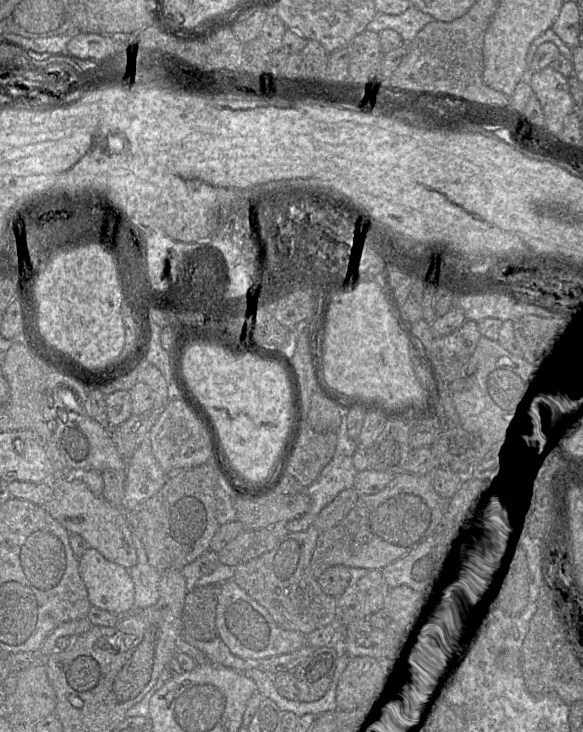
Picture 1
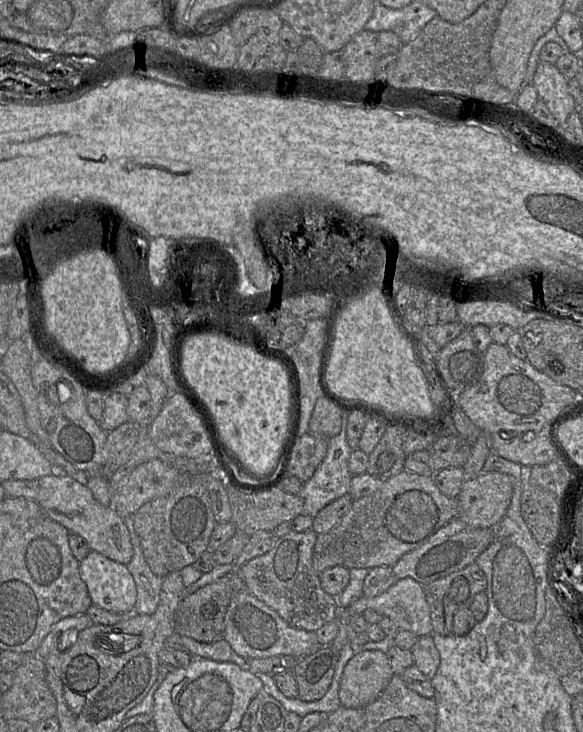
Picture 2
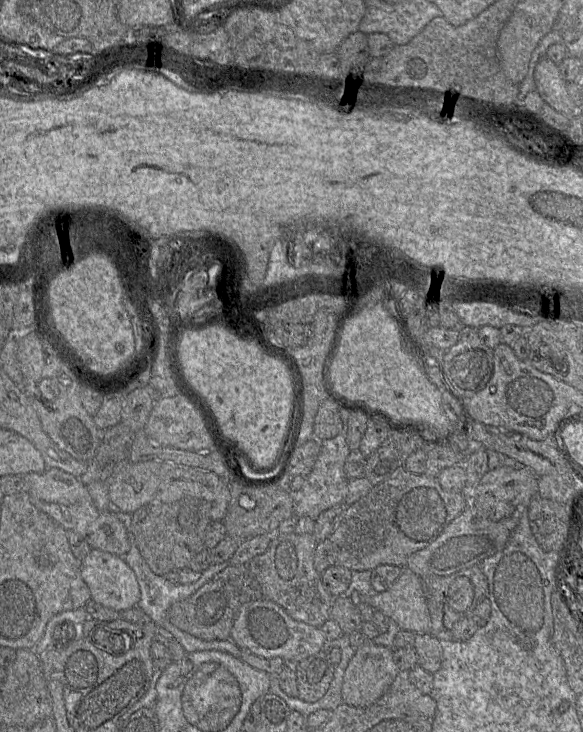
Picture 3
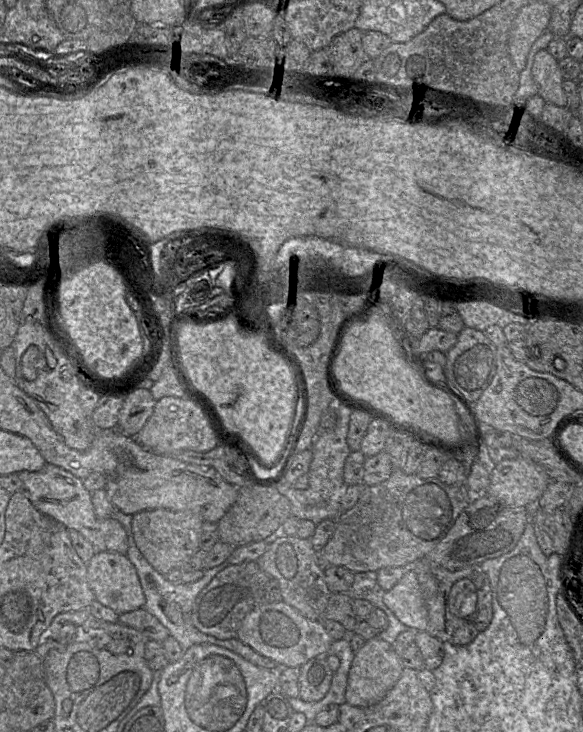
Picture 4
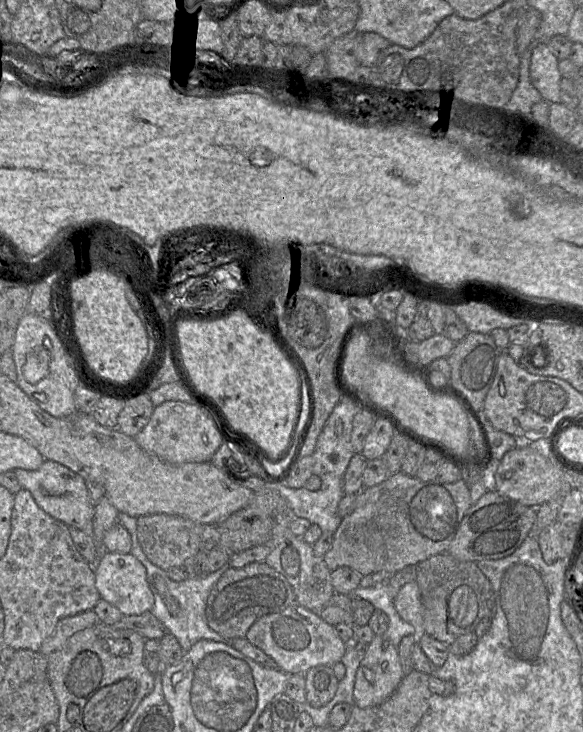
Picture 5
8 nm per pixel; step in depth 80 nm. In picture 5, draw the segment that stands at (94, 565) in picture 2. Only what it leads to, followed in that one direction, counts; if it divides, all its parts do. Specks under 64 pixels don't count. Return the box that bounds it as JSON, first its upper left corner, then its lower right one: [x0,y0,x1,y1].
[94,552,154,615]

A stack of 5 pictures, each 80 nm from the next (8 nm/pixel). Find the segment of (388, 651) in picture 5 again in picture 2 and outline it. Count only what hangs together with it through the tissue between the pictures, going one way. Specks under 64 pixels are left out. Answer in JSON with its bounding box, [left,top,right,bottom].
[340,650,393,709]

